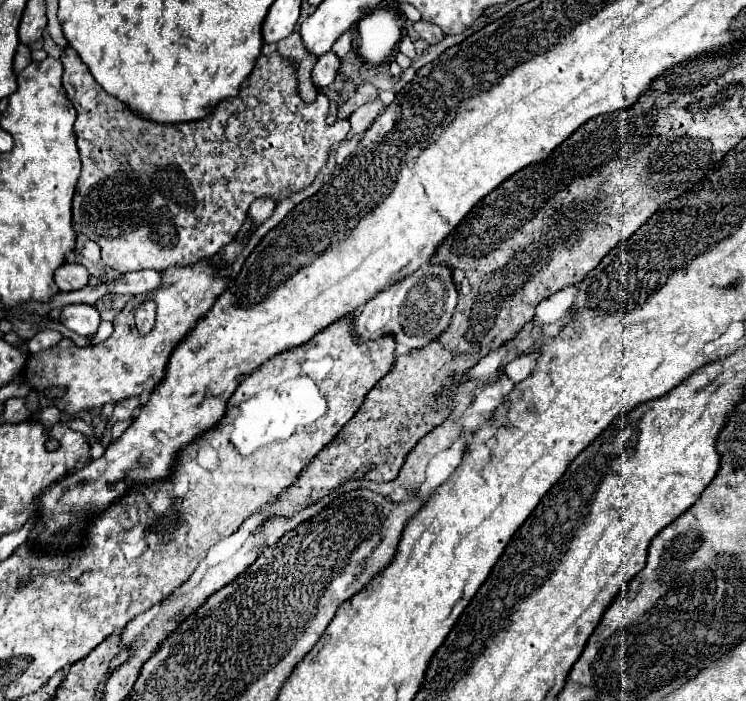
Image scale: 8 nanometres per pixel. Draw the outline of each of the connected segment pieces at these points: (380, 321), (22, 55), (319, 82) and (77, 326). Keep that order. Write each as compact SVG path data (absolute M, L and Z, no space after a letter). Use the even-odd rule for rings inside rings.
M432 265L432 269L420 269L414 275L386 287L374 299L370 299L360 315L354 317L354 329L364 339L376 339L382 335L394 335L400 345L412 349L426 347L452 323L454 307L458 305L458 289L452 279L452 271L446 265Z
M20 45L18 51L16 51L16 57L14 57L14 71L20 73L24 67L28 67L30 61L32 61L32 57L30 57L28 45Z
M328 51L326 55L320 55L314 69L312 69L312 83L322 89L326 85L330 85L340 69L340 57L332 51Z
M66 305L62 323L78 335L94 335L100 325L100 313L94 305Z

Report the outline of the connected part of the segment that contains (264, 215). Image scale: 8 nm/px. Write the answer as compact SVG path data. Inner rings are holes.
M256 199L248 209L248 217L252 219L252 229L262 225L272 215L274 207L276 207L276 203L272 199Z

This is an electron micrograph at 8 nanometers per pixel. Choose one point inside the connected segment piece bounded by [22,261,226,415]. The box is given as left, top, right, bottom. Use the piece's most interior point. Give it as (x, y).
(76, 379)

